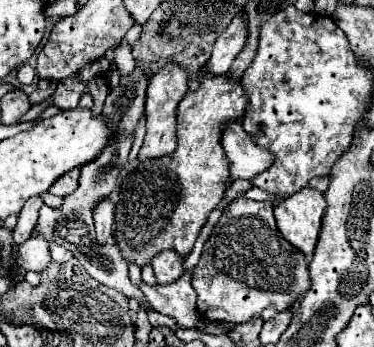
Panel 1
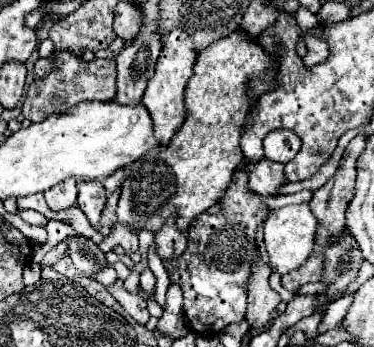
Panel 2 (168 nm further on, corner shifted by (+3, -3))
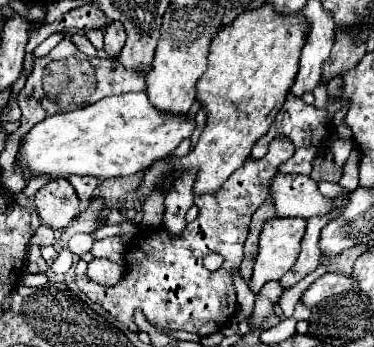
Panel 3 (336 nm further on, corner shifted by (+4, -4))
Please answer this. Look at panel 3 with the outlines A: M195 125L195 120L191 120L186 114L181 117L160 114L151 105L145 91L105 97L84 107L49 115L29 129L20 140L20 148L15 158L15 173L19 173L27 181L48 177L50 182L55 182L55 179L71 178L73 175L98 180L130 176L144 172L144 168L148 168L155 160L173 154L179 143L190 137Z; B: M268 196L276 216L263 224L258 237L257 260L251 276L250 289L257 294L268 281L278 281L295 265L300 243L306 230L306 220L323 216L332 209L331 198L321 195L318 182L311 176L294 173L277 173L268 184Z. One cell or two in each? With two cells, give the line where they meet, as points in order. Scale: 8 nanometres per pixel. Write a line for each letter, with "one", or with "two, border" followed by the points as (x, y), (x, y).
A: one
B: two, border (276, 216), (301, 217), (305, 220)

